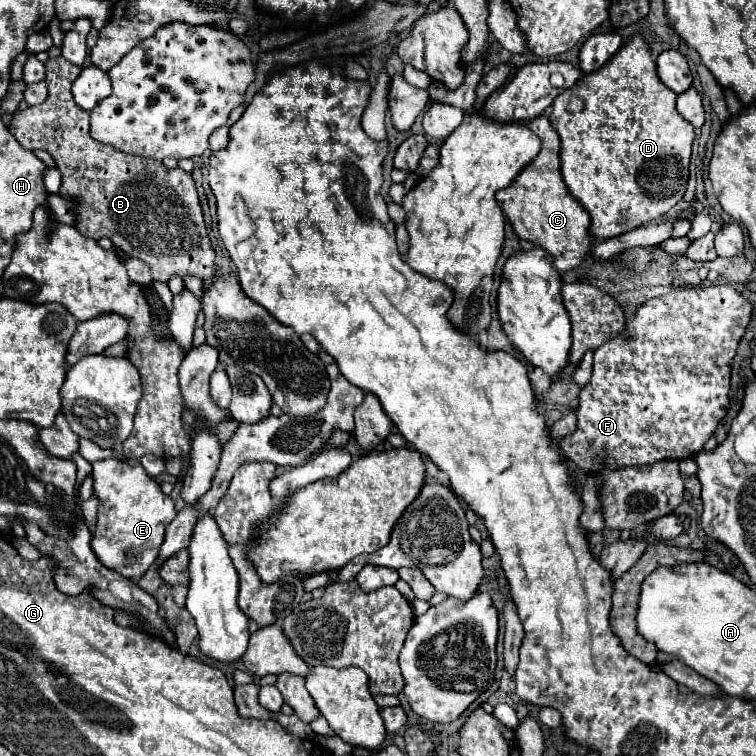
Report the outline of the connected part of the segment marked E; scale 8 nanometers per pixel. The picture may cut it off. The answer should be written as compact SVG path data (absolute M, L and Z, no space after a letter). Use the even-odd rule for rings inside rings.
M116 457L94 461L92 475L100 507L90 545L108 569L124 575L126 579L138 579L158 557L158 549L164 541L164 529L176 515L174 501L160 491L160 485L142 469L140 463Z

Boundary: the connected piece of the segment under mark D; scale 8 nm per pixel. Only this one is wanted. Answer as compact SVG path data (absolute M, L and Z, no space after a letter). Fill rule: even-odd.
M632 35L606 65L584 75L574 87L564 89L552 103L550 123L562 141L560 171L564 183L572 197L590 213L592 237L612 239L642 223L662 219L682 199L688 183L694 127L678 115L676 93L658 79L650 43L642 35Z

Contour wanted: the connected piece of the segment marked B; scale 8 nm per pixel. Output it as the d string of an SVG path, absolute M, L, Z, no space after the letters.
M58 57L46 61L46 83L48 83L48 99L42 105L28 107L24 111L16 111L10 123L10 133L24 149L44 149L52 155L56 169L62 173L62 185L58 195L66 197L74 203L76 215L76 229L90 239L108 237L120 251L128 257L142 259L150 265L154 279L160 283L168 283L172 275L196 275L204 281L210 281L216 275L216 253L210 243L202 205L196 193L196 185L190 173L182 169L166 169L160 161L154 159L138 159L130 155L122 155L114 147L106 147L96 143L90 137L90 113L80 109L72 99L72 83L80 75L80 67L72 65L70 61Z

